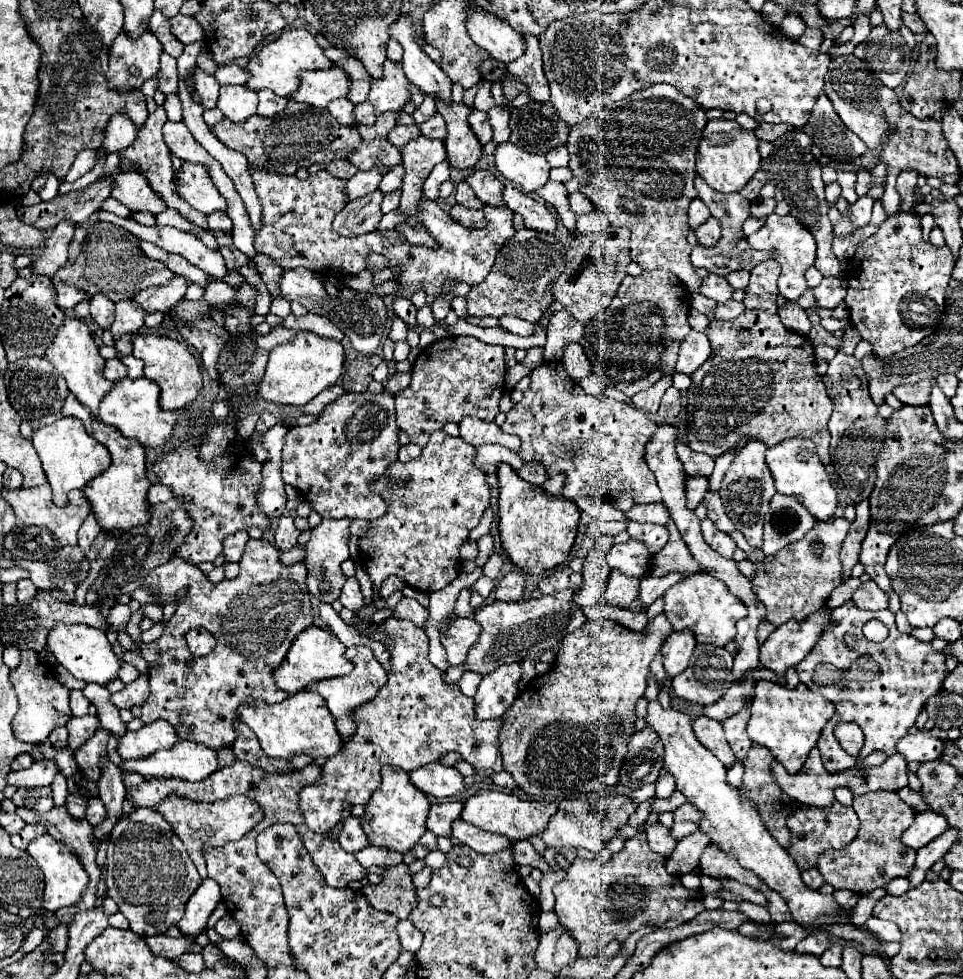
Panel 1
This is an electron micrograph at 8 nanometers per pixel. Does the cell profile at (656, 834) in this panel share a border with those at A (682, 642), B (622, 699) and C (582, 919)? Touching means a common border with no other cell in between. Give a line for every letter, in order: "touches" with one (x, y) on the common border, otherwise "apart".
A: apart
B: apart
C: touches (650, 846)

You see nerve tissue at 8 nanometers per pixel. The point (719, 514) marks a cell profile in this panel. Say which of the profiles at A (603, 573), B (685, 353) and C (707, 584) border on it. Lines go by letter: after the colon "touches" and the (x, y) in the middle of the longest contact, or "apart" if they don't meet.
A: apart
B: apart
C: apart

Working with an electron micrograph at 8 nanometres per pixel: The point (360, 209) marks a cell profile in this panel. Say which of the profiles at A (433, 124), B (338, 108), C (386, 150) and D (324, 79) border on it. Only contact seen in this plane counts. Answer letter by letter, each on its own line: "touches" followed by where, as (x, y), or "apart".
A: apart
B: apart
C: apart
D: apart

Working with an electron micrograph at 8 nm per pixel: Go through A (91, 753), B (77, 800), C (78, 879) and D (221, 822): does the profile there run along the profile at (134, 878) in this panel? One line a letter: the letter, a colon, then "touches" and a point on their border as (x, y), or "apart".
A: apart
B: apart
C: apart
D: touches (188, 854)

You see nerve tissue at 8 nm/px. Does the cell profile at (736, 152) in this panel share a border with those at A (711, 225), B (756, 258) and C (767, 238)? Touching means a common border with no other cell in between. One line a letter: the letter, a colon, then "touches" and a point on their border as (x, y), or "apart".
A: apart
B: touches (712, 187)
C: apart

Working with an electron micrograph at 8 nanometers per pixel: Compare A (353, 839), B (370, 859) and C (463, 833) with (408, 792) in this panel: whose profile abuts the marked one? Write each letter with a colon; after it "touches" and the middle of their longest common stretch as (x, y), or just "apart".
A: touches (364, 831)
B: touches (387, 848)
C: apart

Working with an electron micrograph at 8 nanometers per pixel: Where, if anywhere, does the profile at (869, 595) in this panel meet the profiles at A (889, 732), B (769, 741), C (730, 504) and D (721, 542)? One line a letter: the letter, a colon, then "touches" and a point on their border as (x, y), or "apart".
A: touches (866, 609)
B: apart
C: apart
D: apart

